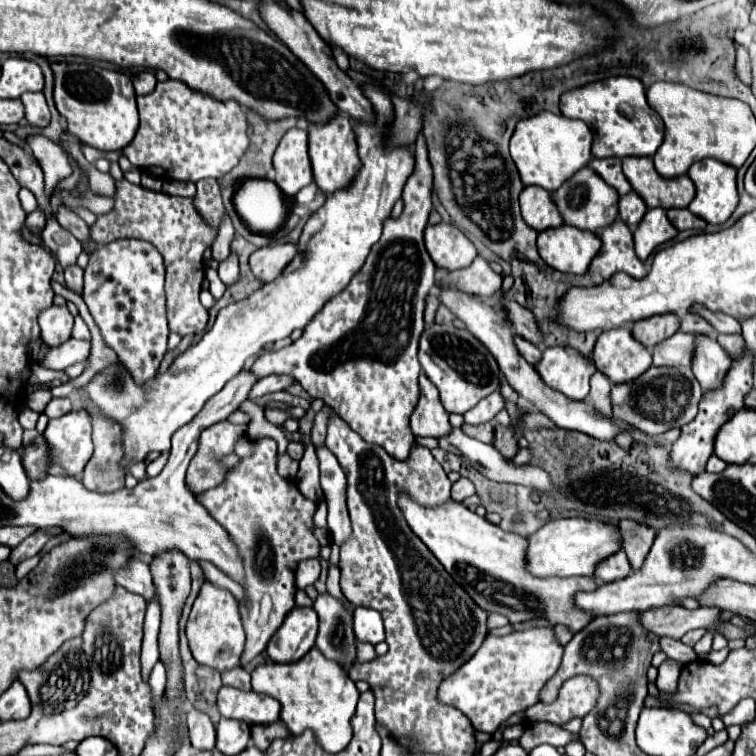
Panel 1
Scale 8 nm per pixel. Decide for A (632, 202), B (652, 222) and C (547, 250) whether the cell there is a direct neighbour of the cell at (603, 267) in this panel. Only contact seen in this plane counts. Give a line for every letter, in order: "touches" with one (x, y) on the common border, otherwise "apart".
A: touches (626, 224)
B: touches (634, 248)
C: touches (595, 254)

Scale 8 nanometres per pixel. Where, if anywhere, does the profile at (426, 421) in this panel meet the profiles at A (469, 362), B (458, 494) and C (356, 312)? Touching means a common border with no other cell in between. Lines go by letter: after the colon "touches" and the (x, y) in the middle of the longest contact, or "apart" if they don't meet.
A: touches (437, 391)
B: apart
C: touches (415, 406)

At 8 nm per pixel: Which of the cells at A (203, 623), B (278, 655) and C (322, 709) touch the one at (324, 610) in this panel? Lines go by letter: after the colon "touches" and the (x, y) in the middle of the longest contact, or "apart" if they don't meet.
A: apart
B: touches (318, 624)
C: touches (329, 658)

